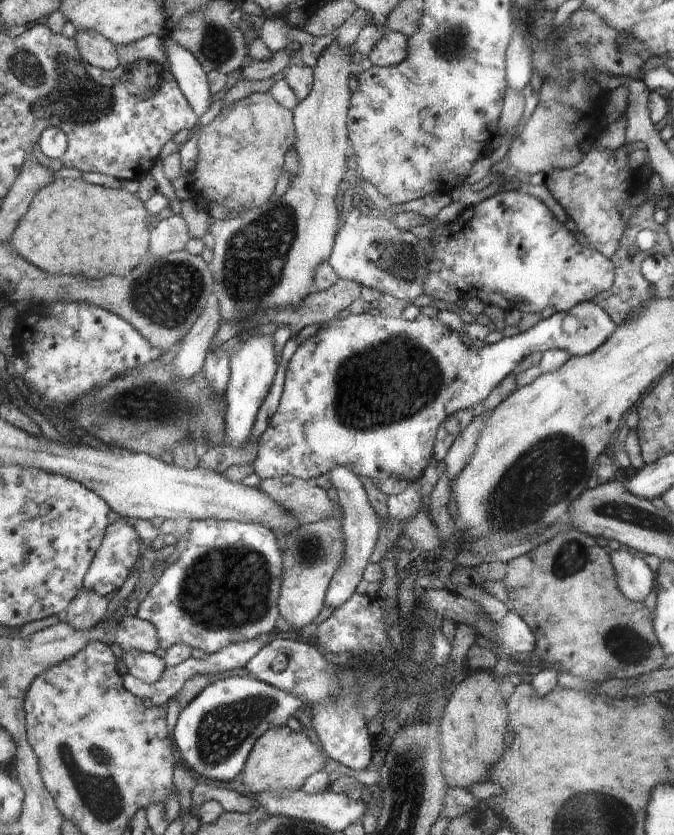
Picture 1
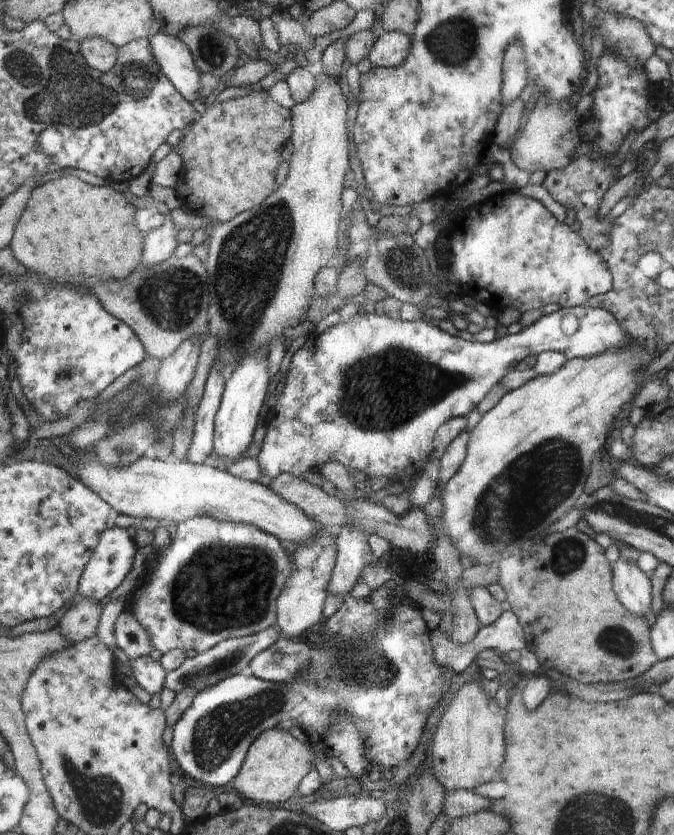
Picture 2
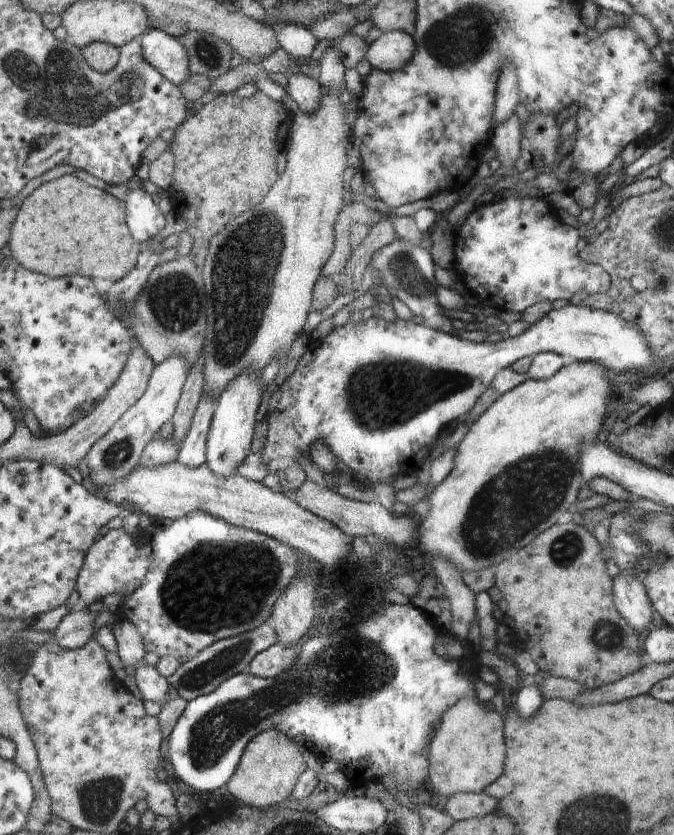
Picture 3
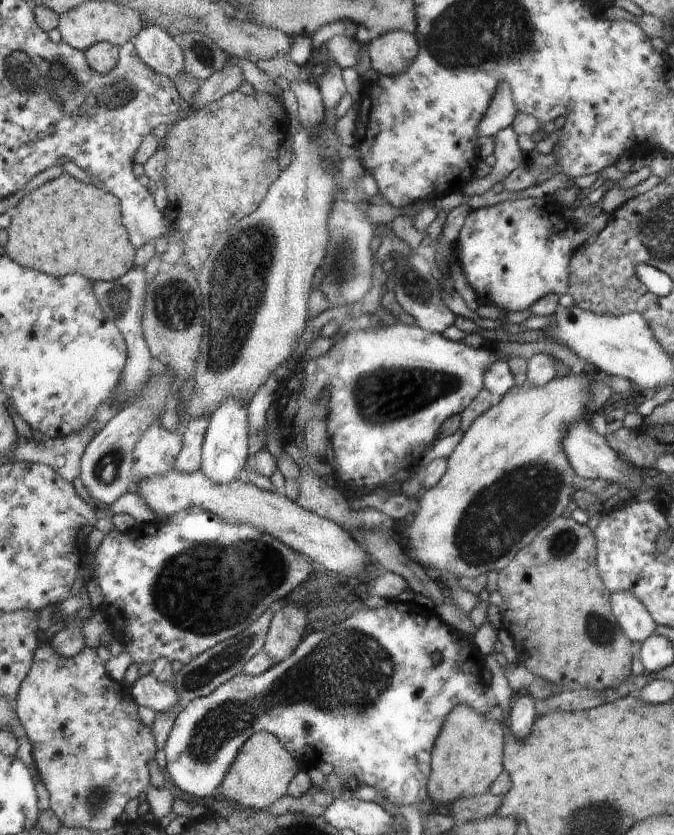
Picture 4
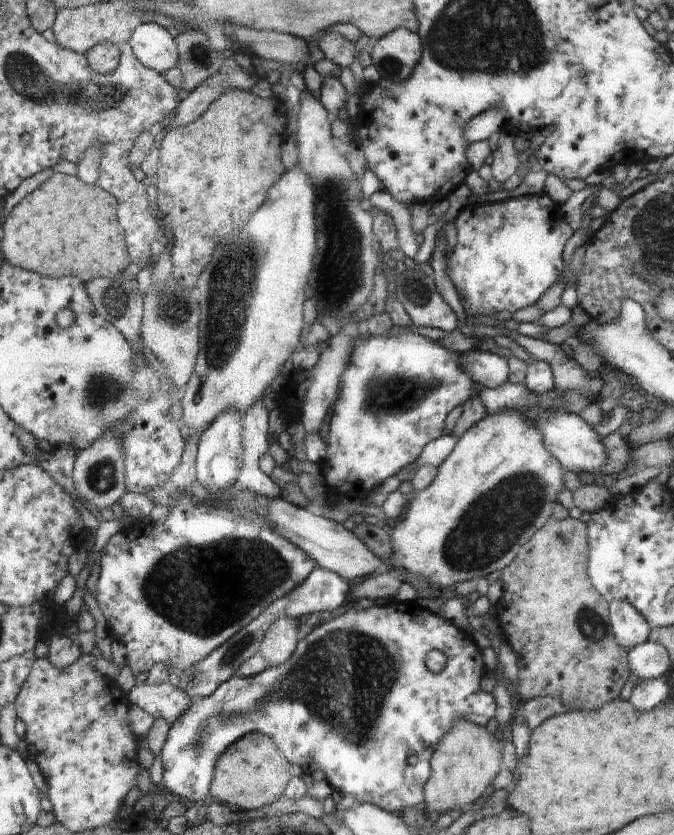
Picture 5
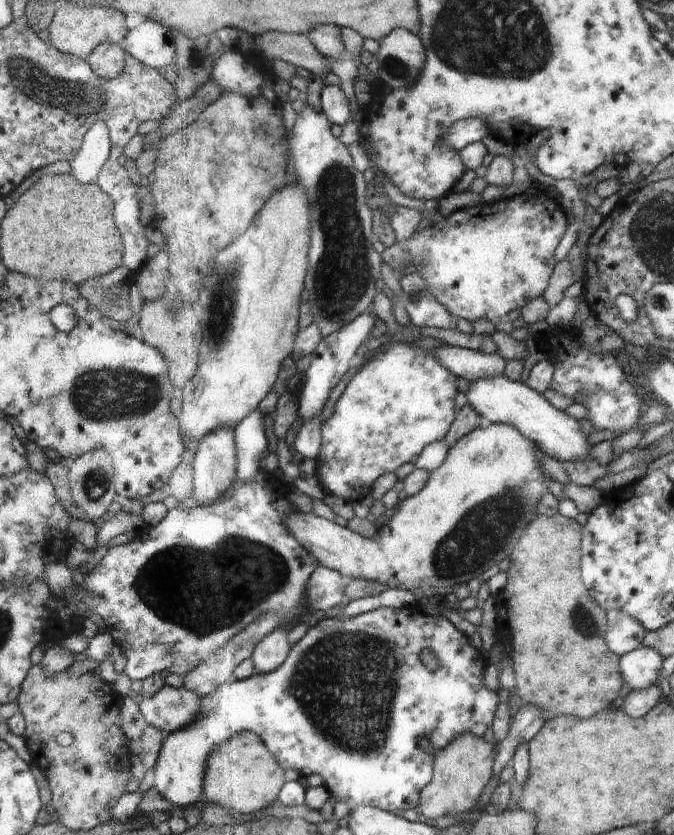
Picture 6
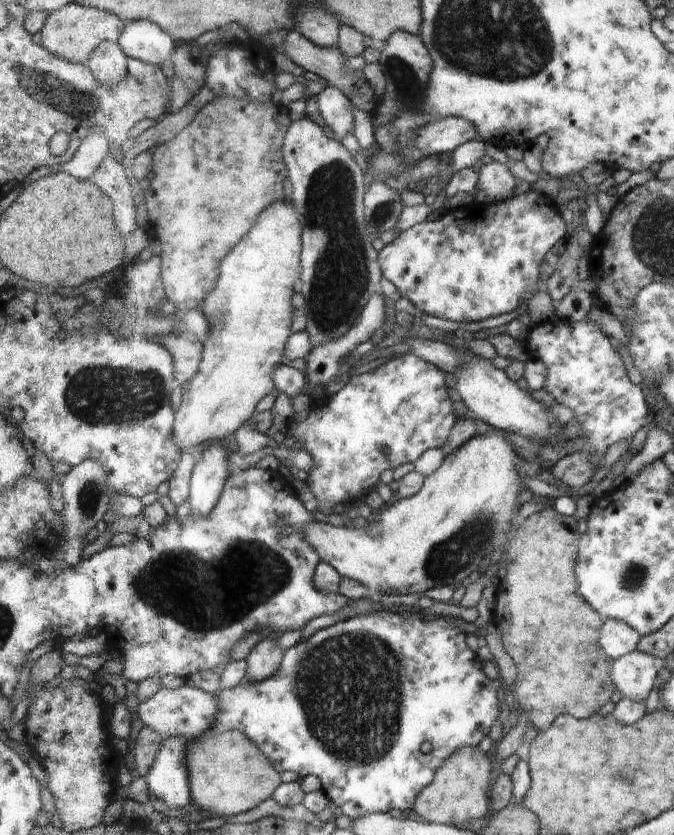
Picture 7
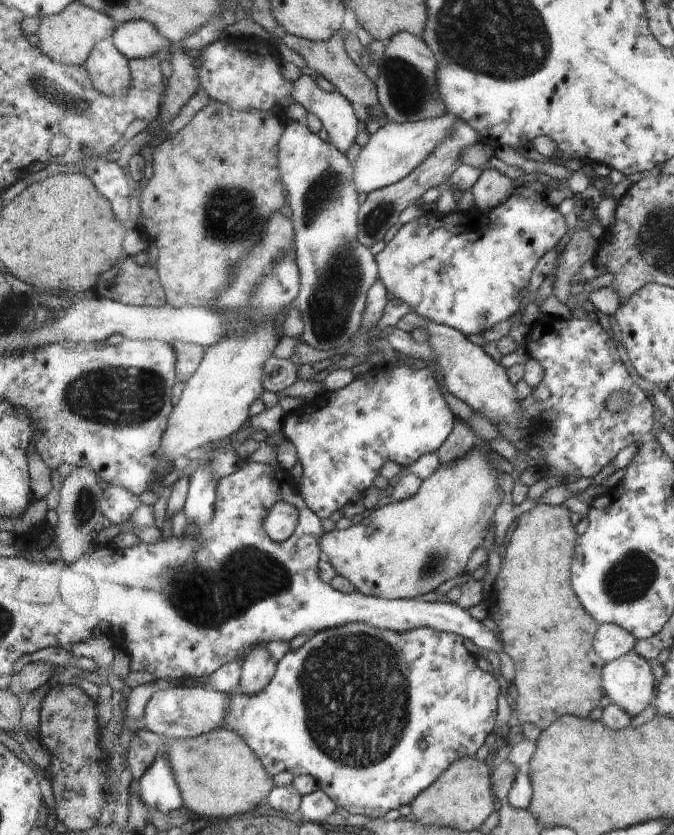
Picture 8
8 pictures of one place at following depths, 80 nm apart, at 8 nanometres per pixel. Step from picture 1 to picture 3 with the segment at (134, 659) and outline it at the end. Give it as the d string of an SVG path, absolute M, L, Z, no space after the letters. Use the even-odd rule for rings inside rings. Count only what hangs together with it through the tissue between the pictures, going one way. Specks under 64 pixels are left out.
M136 665L135 678L138 690L146 702L152 701L157 709L164 706L170 683L154 665Z

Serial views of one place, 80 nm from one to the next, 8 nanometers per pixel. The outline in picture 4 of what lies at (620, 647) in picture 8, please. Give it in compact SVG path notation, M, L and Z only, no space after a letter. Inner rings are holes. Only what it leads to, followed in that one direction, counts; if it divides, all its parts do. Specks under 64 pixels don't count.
M630 589L611 594L611 610L614 612L620 628L631 642L645 641L651 633L655 632L657 624L646 605L643 605Z

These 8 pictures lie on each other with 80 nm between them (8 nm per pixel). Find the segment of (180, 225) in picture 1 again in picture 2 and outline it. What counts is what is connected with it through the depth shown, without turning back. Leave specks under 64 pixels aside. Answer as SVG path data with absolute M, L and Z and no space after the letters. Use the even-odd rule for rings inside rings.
M170 216L163 218L163 223L145 236L147 240L144 241L143 266L140 269L158 265L170 257L179 245L178 232Z

